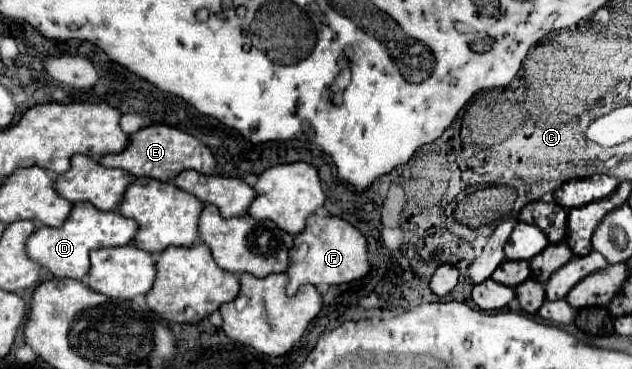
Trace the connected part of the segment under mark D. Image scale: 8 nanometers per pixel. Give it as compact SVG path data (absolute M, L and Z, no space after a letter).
M76 202L60 228L40 226L36 228L30 238L26 240L26 254L30 260L46 266L56 278L72 278L82 280L88 274L88 252L94 248L108 248L108 246L126 246L132 242L138 226L134 220L120 216L118 212L102 212L92 208L92 204Z

